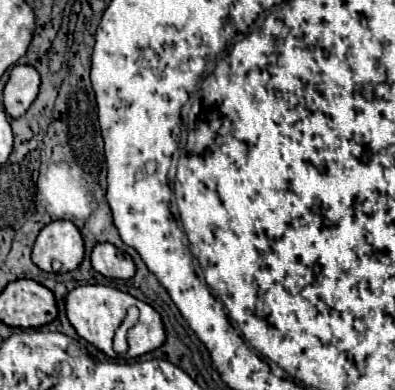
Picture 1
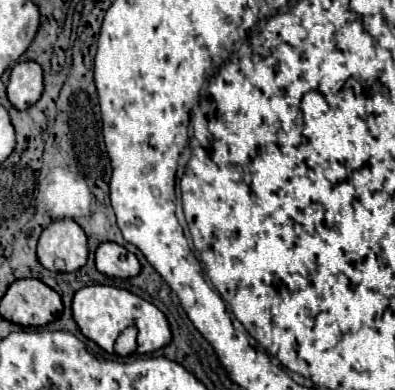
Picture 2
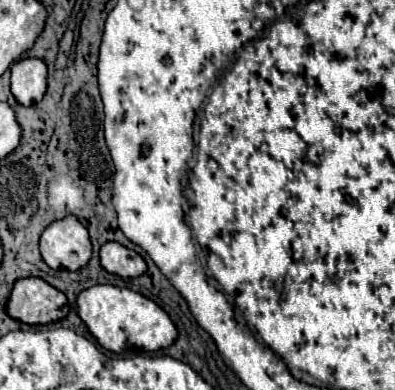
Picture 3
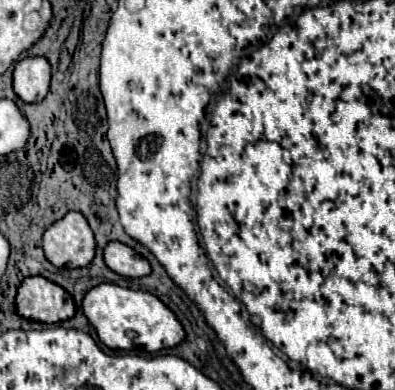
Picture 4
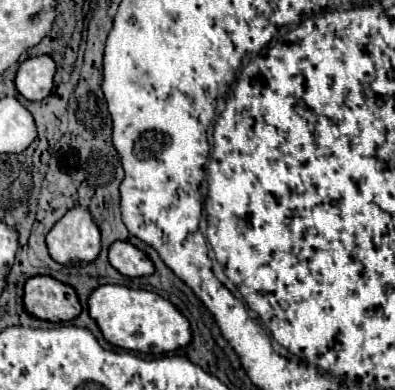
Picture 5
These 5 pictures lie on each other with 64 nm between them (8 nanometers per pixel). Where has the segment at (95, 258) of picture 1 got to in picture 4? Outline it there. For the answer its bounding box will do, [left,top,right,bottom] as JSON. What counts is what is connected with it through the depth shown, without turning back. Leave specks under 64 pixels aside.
[104,242,152,278]

